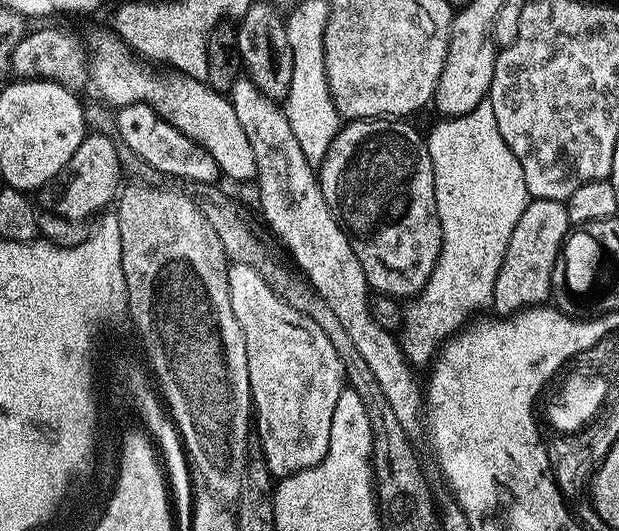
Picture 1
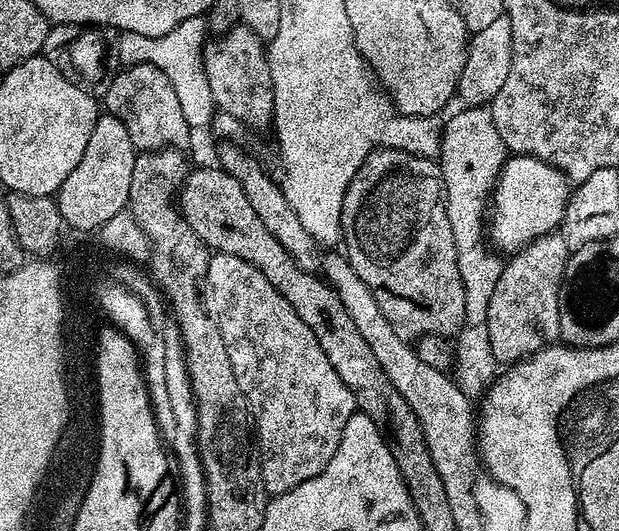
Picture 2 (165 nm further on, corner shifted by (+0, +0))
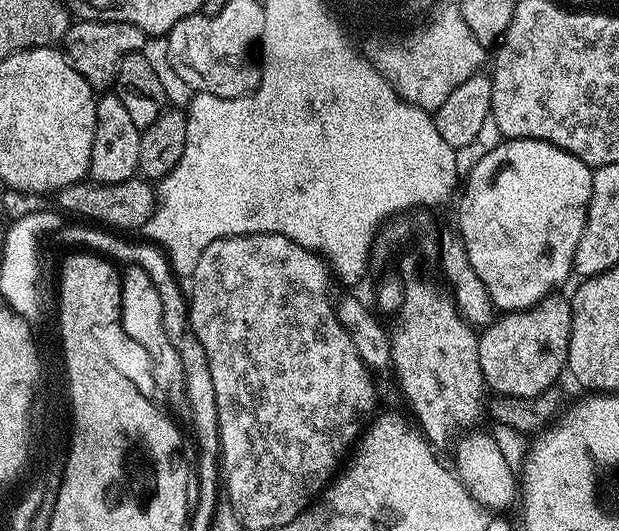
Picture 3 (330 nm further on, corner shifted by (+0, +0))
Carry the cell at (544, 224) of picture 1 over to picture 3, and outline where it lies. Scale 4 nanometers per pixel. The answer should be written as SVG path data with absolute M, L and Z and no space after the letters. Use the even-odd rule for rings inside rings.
M549 294L521 312L497 315L479 333L478 362L484 383L502 396L537 396L553 387L568 367L572 306L567 295Z

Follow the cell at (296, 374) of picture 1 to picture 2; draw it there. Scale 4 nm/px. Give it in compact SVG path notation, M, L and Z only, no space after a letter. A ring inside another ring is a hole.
M221 252L209 255L202 295L205 305L210 306L212 315L216 317L216 325L222 330L222 342L226 342L230 364L234 366L238 386L254 421L264 491L269 497L286 494L286 490L294 490L294 486L314 478L326 462L334 458L334 450L338 450L338 442L342 442L346 422L350 422L352 415L358 411L354 394L346 390L342 378L338 378L326 354L322 354L322 346L318 346L314 330L298 318L294 306L290 306L290 302L286 302L286 298L282 298L270 282L266 282L263 274L250 266L250 262Z

